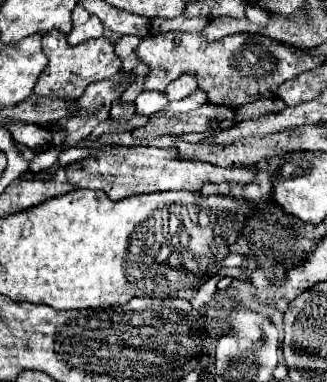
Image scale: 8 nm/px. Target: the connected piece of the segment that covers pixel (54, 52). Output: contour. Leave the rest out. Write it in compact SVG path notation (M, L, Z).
M48 31L42 37L42 49L48 55L50 63L46 67L46 71L38 77L38 83L34 87L36 95L42 97L50 97L50 99L78 99L86 87L94 81L102 81L106 77L112 77L120 71L120 59L114 53L114 43L108 37L98 37L98 39L90 39L84 41L76 47L68 45L66 35L62 31Z

